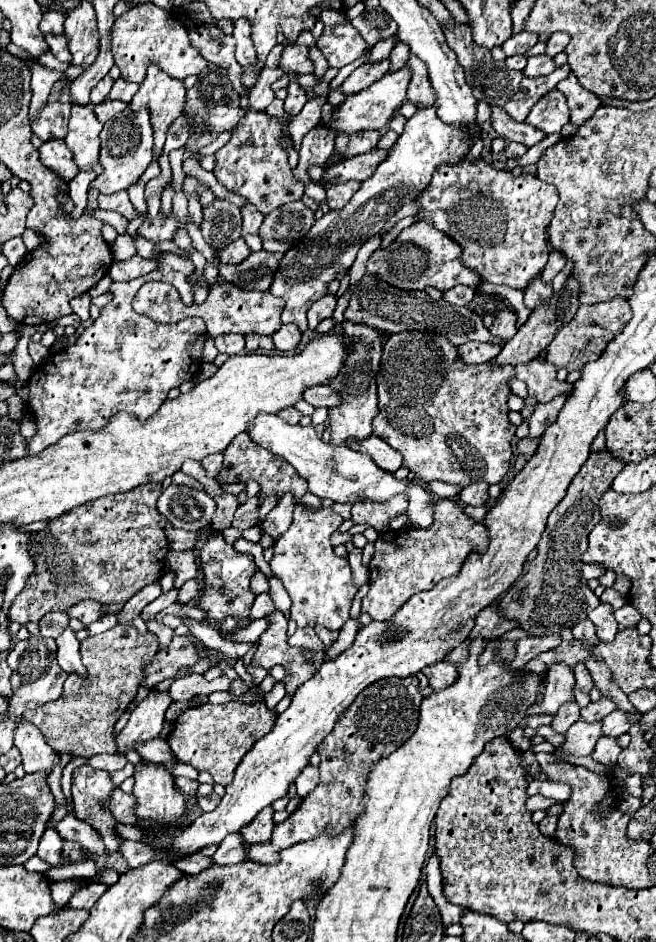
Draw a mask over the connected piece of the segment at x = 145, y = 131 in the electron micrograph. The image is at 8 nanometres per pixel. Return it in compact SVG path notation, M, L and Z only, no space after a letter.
M127 107L123 113L115 115L115 119L109 119L103 125L101 131L101 165L105 171L97 175L97 179L91 183L91 187L99 189L101 193L117 193L121 189L129 189L135 179L143 175L143 171L149 167L153 155L153 129L149 121L149 109L141 107L139 111L133 111Z

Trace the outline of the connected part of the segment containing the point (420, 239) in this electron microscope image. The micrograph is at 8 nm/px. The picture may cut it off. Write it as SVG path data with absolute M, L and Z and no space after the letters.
M413 223L399 233L389 249L377 249L367 263L367 273L375 273L399 289L435 287L439 291L447 291L455 285L477 287L477 283L481 281L479 275L467 271L459 263L459 245L447 239L447 235L441 235L441 231L435 231L431 223Z

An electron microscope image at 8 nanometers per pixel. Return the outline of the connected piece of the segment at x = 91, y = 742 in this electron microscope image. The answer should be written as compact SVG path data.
M115 625L101 635L85 639L81 643L81 659L87 677L71 673L65 681L65 691L57 701L37 707L23 717L37 725L47 743L58 753L73 753L81 757L117 753L117 745L111 737L113 727L127 705L135 699L139 683L143 681L143 667L157 649L157 635L139 633L133 625Z

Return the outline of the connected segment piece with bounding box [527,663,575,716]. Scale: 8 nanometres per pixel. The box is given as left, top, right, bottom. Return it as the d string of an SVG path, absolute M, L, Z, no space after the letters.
M565 663L549 665L545 675L543 701L539 705L531 705L527 715L556 714L563 703L573 701L573 687L575 687L575 677L569 665Z

